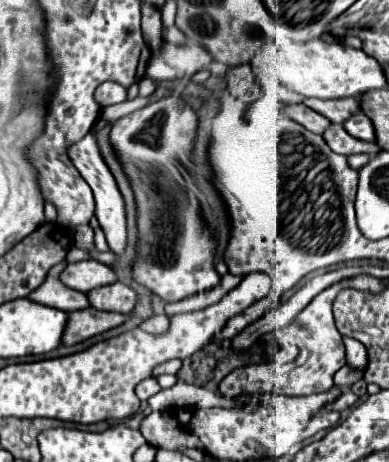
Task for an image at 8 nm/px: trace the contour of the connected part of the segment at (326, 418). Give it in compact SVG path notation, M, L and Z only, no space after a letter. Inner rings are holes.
M320 412L318 416L314 416L308 424L308 428L304 430L302 438L310 438L314 436L318 430L326 430L326 428L332 428L336 422L336 414L334 412Z

